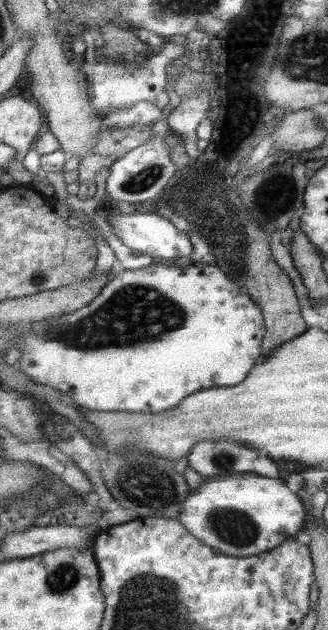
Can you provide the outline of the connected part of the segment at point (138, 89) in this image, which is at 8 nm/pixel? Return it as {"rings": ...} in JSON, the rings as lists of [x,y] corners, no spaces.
{"rings":[[[165,41],[158,54],[151,56],[145,64],[136,65],[134,69],[130,69],[126,65],[106,64],[106,62],[104,64],[90,64],[90,62],[84,60],[82,73],[86,75],[86,81],[92,87],[91,101],[93,106],[98,112],[103,112],[103,110],[121,110],[146,101],[152,102],[158,108],[164,110],[170,102],[168,92],[166,92],[166,86],[168,86],[166,67],[186,54],[186,43],[177,45],[176,43]]]}

